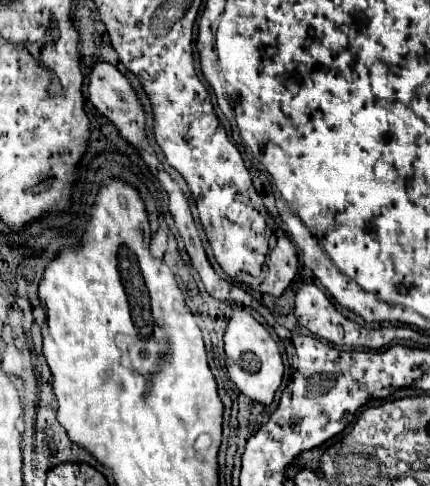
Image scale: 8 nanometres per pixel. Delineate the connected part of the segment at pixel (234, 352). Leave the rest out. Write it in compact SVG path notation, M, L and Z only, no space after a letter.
M236 311L230 317L224 333L224 351L226 351L226 369L236 387L252 401L270 405L284 373L280 349L272 339L272 335L250 313Z

